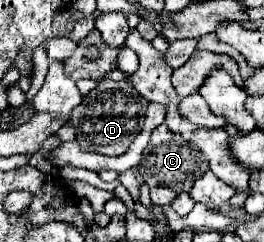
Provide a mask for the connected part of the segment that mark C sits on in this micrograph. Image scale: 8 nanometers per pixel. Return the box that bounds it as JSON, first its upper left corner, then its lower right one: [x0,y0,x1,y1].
[137,124,209,192]

